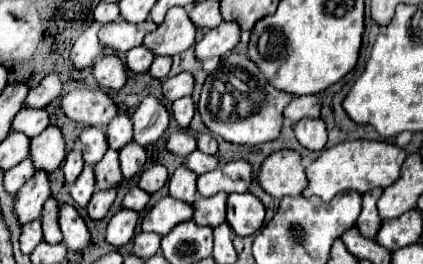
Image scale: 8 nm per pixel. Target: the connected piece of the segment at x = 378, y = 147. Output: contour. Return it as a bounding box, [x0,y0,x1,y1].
[304,140,406,202]

